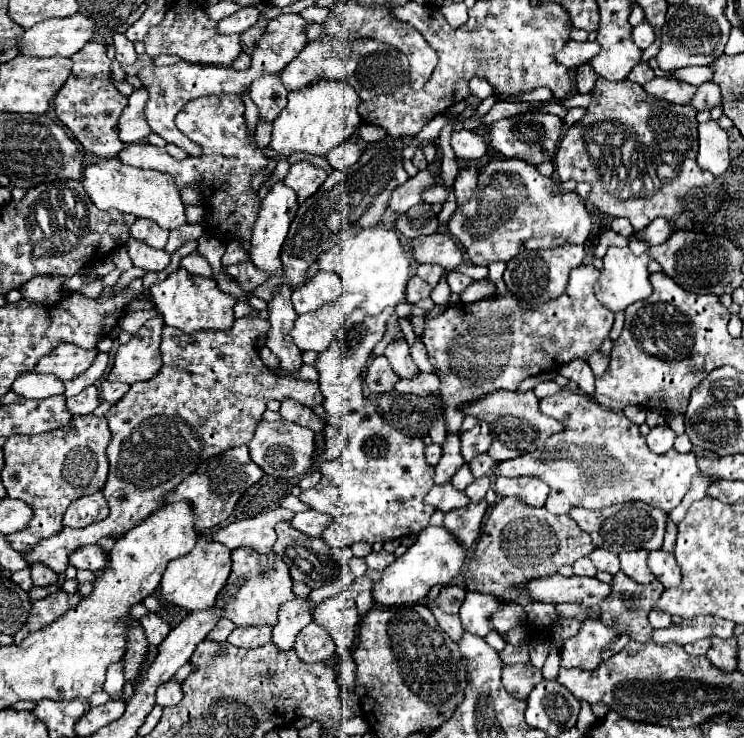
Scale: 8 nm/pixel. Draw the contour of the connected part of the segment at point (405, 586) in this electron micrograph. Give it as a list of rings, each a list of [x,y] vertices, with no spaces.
[[[427,527],[419,533],[415,543],[407,549],[405,555],[397,557],[385,571],[379,581],[373,585],[373,601],[377,607],[393,605],[415,605],[419,603],[433,585],[449,583],[465,565],[467,547],[457,543],[455,537],[447,533],[445,527]]]

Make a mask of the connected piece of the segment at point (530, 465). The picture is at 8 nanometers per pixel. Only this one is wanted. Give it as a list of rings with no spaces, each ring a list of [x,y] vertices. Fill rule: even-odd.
[[[561,391],[541,399],[541,411],[557,417],[557,421],[565,425],[565,433],[549,437],[541,451],[501,461],[495,467],[495,475],[525,475],[547,483],[551,493],[545,509],[551,513],[567,513],[573,507],[605,509],[629,501],[643,501],[671,513],[689,491],[693,475],[699,473],[693,453],[679,453],[675,449],[663,455],[653,453],[639,433],[639,425],[631,423],[625,413],[615,413],[597,405],[587,395]]]

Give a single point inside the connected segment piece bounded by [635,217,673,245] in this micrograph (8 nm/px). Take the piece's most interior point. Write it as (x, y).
(659, 230)

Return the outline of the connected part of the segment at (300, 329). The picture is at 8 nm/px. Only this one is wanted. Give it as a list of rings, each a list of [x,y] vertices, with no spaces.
[[[343,293],[337,301],[333,301],[333,305],[325,305],[325,309],[317,309],[317,313],[299,315],[289,331],[291,341],[299,347],[299,351],[325,351],[329,341],[337,337],[341,321],[357,307],[357,303],[361,303],[361,295]]]

